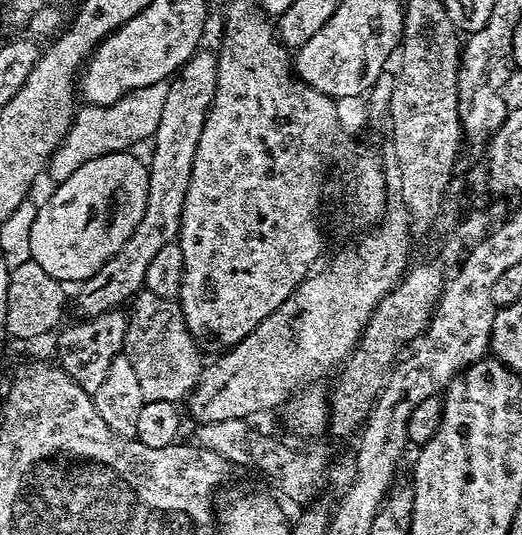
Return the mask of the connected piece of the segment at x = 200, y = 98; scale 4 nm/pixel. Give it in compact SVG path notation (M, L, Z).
M205 47L198 48L192 57L186 59L168 84L163 115L151 138L153 158L148 158L147 161L149 190L143 219L139 219L139 227L135 227L131 239L127 239L127 243L123 243L123 247L103 267L99 267L99 271L95 271L95 275L80 282L82 297L78 299L77 305L85 317L94 317L106 313L108 309L124 306L124 301L132 302L143 289L151 259L155 259L155 254L161 248L174 244L177 233L181 230L183 199L187 199L187 187L191 183L195 147L199 147L199 135L203 135L209 108L213 106L217 86L217 53L208 53Z

